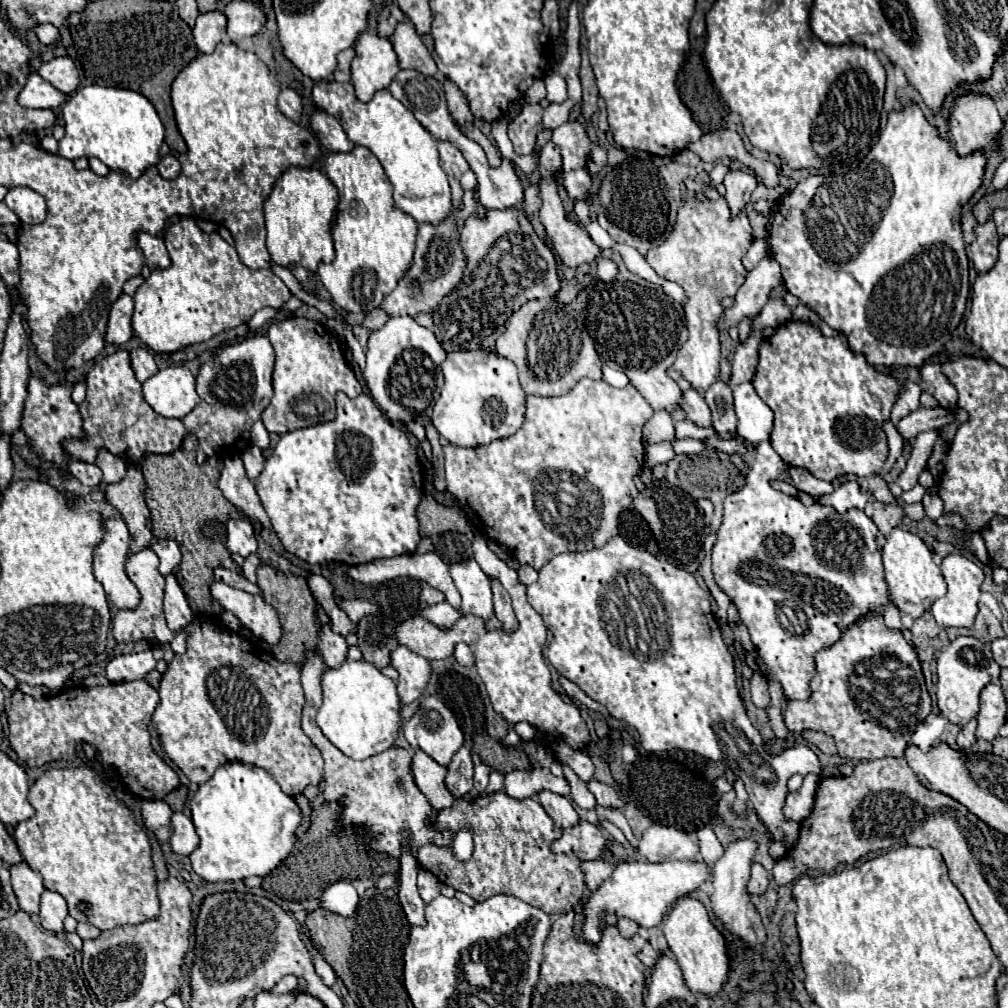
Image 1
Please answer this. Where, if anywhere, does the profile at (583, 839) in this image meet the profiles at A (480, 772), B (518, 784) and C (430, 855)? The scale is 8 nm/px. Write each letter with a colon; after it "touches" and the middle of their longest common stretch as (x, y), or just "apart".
A: apart
B: apart
C: touches (564, 852)

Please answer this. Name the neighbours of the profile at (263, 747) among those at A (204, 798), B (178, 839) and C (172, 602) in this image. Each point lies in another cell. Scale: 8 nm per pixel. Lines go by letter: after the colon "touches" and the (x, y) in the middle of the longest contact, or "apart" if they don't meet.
A: touches (253, 765)
B: apart
C: touches (190, 623)

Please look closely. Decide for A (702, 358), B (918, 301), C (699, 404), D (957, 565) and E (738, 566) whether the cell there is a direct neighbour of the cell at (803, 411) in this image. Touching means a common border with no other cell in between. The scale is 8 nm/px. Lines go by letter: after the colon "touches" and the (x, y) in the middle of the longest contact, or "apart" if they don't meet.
A: apart
B: touches (854, 351)
C: apart
D: apart
E: touches (778, 454)

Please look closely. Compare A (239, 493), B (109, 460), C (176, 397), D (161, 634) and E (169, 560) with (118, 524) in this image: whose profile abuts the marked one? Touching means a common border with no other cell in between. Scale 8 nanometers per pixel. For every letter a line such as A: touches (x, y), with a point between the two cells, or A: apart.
A: apart
B: apart
C: apart
D: touches (134, 584)
E: apart

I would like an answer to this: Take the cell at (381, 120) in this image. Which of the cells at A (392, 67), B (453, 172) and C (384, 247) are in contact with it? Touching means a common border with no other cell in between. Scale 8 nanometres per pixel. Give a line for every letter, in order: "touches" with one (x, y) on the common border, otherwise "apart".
A: touches (360, 99)
B: touches (446, 176)
C: touches (389, 181)

